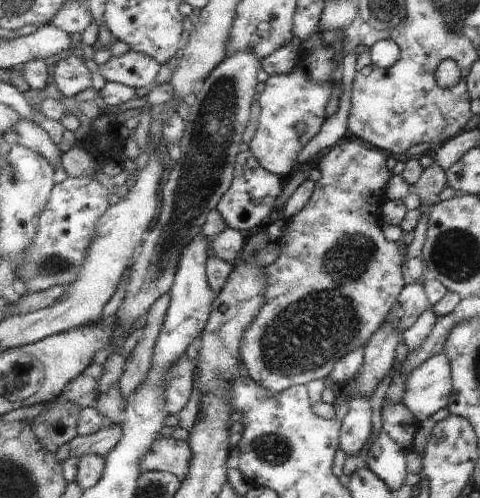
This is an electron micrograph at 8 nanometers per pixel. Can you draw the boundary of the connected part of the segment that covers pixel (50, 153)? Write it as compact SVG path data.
M19 118L19 122L13 125L12 129L19 136L17 144L30 147L43 155L52 164L53 169L62 168L62 153L53 138L41 126L35 124L33 120Z

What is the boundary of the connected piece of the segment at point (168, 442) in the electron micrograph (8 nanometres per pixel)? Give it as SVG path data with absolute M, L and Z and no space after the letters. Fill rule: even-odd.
M165 437L156 440L146 458L142 461L142 473L166 471L177 476L182 482L188 478L193 452L188 442L177 438Z

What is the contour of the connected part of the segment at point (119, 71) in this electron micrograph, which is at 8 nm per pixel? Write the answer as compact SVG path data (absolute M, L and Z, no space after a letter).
M129 51L112 57L98 71L107 82L114 81L136 89L155 84L161 64L150 55Z

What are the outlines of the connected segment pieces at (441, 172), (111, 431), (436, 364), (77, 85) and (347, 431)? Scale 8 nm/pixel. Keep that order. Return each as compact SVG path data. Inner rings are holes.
M434 162L424 170L423 176L413 187L413 192L419 197L421 208L428 211L441 201L439 194L448 186L446 171Z
M122 424L117 427L104 427L93 435L78 435L70 444L70 455L83 458L98 455L106 458L122 440Z
M445 352L439 353L413 372L402 404L416 415L419 422L425 421L449 407L453 390L450 359Z
M63 56L52 70L54 83L64 97L74 97L92 88L91 70L79 56Z
M371 395L355 396L348 403L348 413L342 420L340 448L346 455L358 455L373 434L373 404Z

